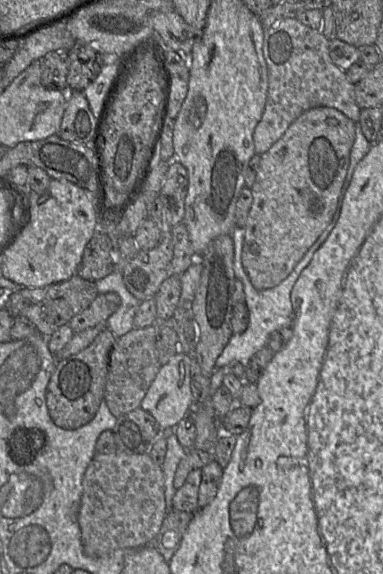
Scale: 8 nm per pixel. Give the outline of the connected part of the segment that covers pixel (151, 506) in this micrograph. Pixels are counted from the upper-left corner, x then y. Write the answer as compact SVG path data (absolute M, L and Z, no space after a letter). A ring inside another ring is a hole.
M116 450L110 454L95 454L89 466L87 467L82 481L82 496L78 512L78 523L81 530L81 541L84 553L91 558L100 558L108 555L116 549L122 548L140 548L150 545L151 541L158 534L161 525L167 514L165 502L165 477L161 466L156 465L149 454L128 454Z

